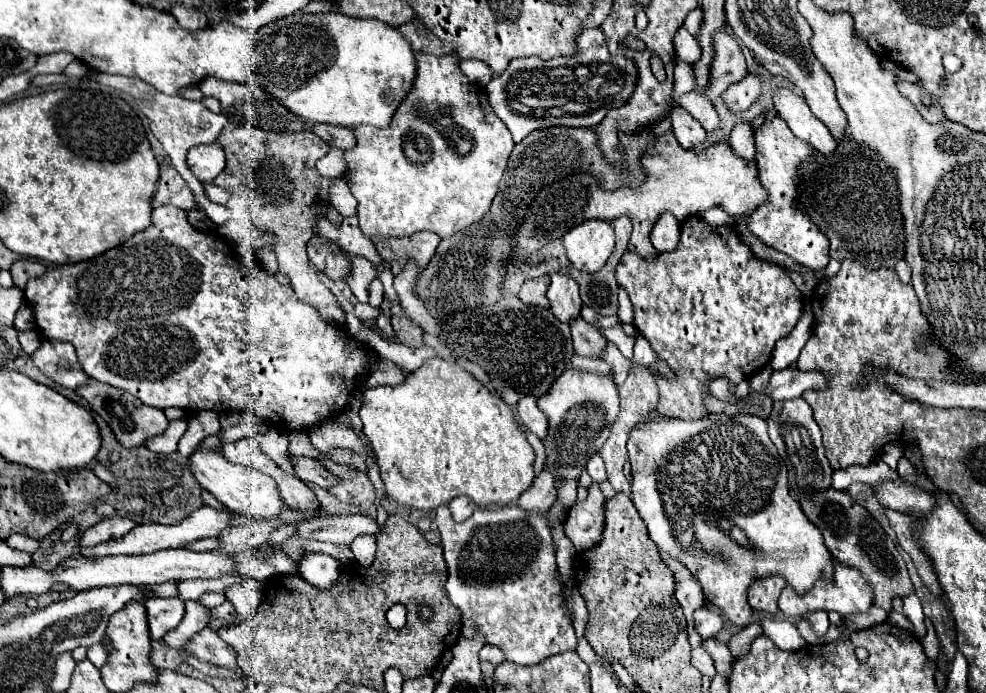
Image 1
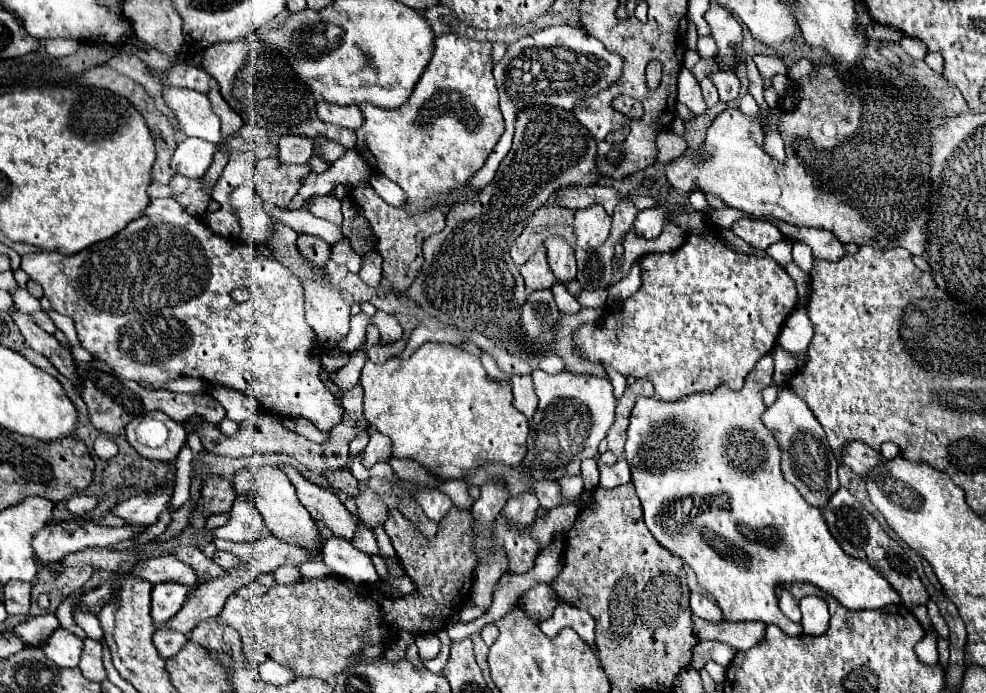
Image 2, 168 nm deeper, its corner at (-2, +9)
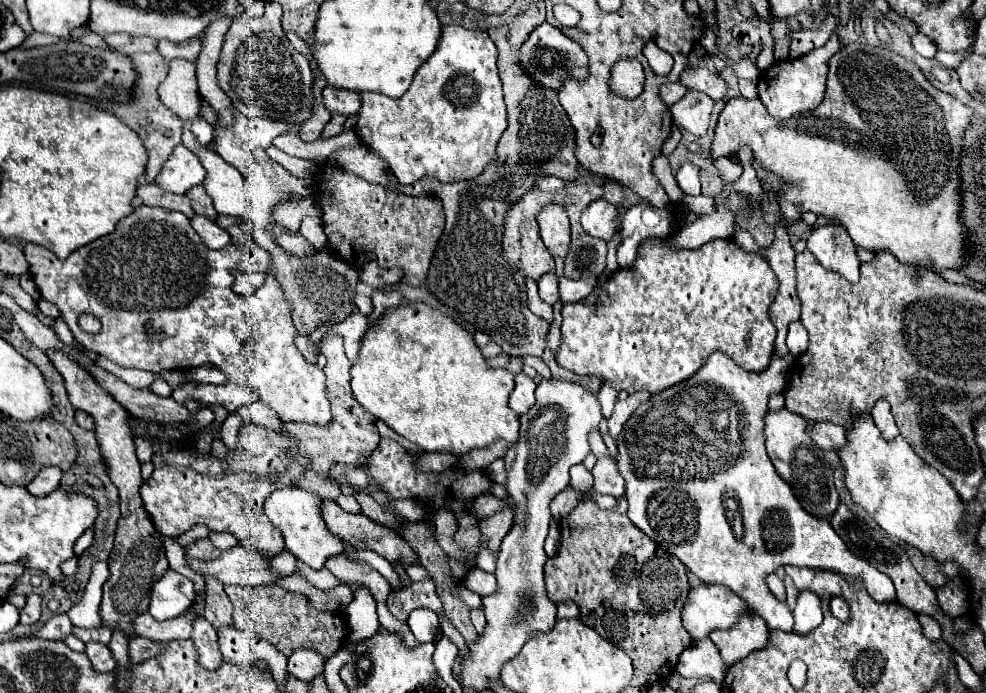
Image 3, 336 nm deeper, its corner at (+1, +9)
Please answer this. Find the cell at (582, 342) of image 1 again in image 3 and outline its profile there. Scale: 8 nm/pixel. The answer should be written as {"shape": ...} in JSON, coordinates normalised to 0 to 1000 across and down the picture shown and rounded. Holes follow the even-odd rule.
{"shape":[[[553,394],[551,400],[545,403],[545,411],[547,411],[547,429],[553,437],[563,440],[567,434],[567,417],[565,417],[565,400],[563,400],[563,394]]]}

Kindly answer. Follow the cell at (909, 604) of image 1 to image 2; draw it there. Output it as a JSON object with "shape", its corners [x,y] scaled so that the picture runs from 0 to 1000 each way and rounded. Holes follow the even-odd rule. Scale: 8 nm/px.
{"shape":[[[941,908],[939,919],[929,931],[929,945],[933,954],[941,957],[941,960],[949,960],[951,957],[951,939],[949,939],[949,911]]]}

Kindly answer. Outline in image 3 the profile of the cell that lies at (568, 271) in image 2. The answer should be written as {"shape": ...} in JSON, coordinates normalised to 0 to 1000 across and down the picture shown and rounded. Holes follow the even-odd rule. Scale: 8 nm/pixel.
{"shape":[[[555,293],[545,307],[547,336],[559,368],[575,368],[577,359],[577,313],[569,293]]]}

